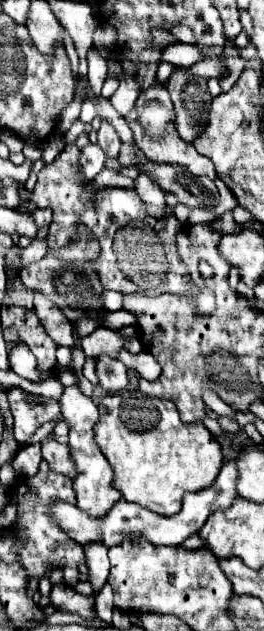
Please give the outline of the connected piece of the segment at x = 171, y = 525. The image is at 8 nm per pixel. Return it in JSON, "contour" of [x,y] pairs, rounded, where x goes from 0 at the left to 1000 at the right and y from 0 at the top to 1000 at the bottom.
{"contour":[[[875,729],[867,735],[852,735],[814,761],[814,767],[799,767],[799,773],[777,773],[769,780],[731,780],[731,783],[708,783],[693,789],[693,805],[686,811],[670,811],[663,818],[602,818],[572,808],[549,808],[534,805],[527,799],[489,799],[481,792],[451,792],[436,799],[436,805],[390,818],[383,824],[367,821],[345,821],[330,818],[314,808],[299,808],[292,802],[277,799],[254,799],[254,796],[216,796],[201,805],[193,805],[193,818],[208,824],[208,830],[269,849],[269,856],[299,859],[299,862],[337,862],[337,859],[390,859],[405,868],[451,862],[481,853],[527,853],[527,849],[549,849],[572,862],[587,865],[678,865],[723,843],[746,843],[754,837],[769,837],[777,824],[792,821],[792,815],[822,811],[822,808],[860,808],[883,792],[905,786],[898,777],[890,777],[890,764],[898,764],[898,739],[890,739],[890,729]]]}

